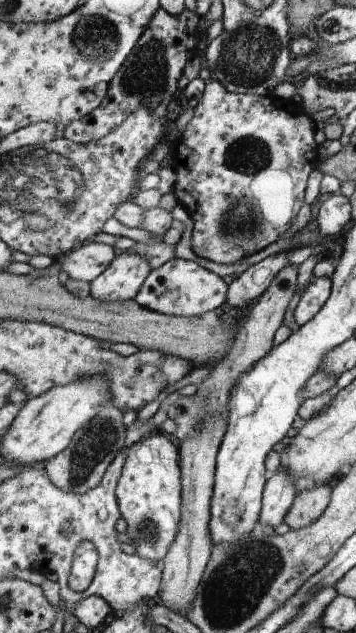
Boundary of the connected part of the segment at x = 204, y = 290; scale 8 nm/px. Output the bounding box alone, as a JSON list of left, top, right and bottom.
[135,257,230,317]

